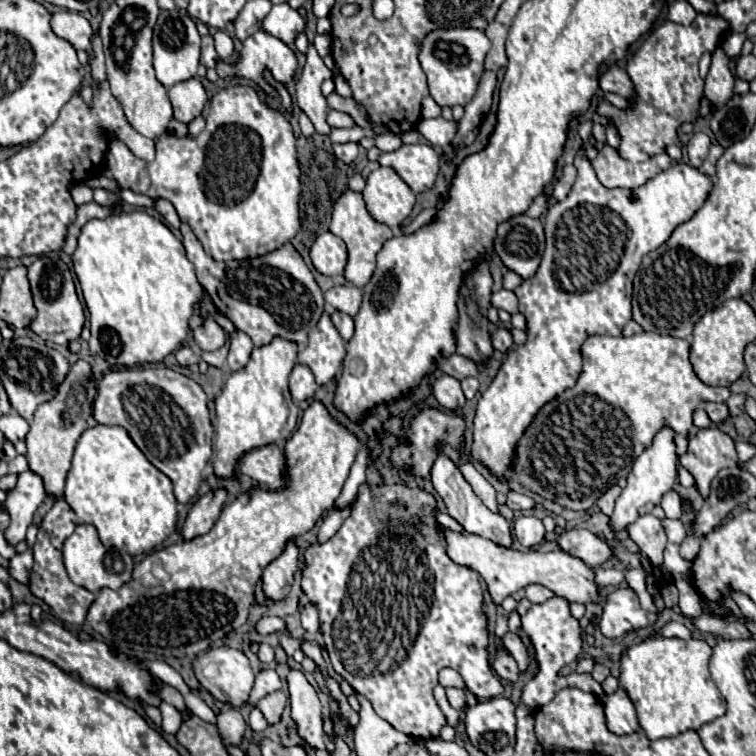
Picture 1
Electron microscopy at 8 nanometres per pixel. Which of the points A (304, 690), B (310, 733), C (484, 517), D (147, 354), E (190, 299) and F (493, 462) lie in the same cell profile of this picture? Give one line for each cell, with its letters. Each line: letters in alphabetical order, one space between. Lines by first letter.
A B
C
D E
F

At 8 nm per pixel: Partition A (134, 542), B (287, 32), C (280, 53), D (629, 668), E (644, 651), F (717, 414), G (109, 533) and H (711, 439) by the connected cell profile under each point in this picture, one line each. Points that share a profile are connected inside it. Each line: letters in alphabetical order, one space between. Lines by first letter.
A G
B
C
D E
F
H

